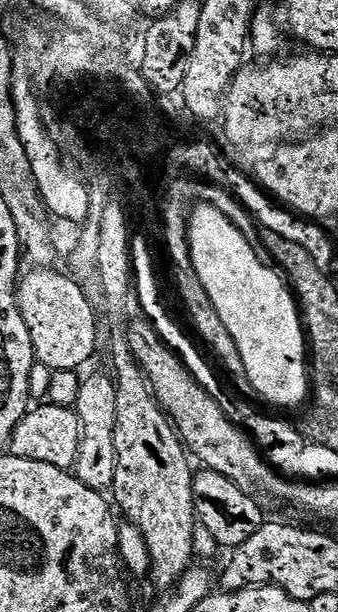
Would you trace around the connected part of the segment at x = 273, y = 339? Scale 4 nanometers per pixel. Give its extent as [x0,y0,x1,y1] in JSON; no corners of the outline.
[187,202,310,408]

